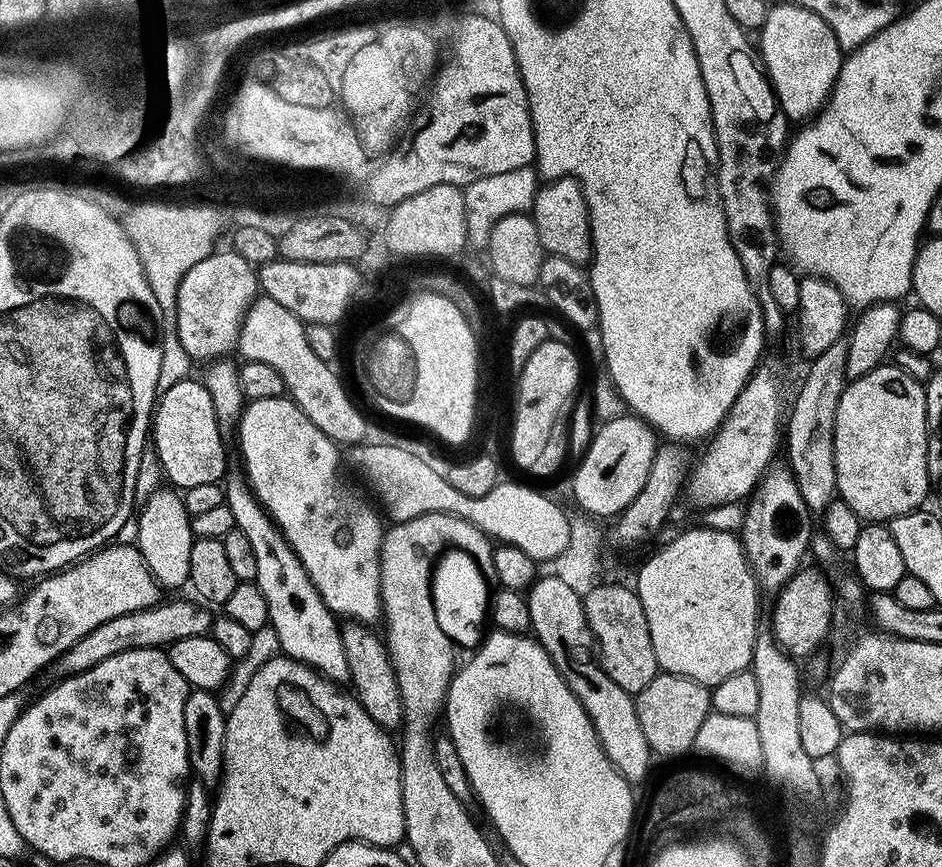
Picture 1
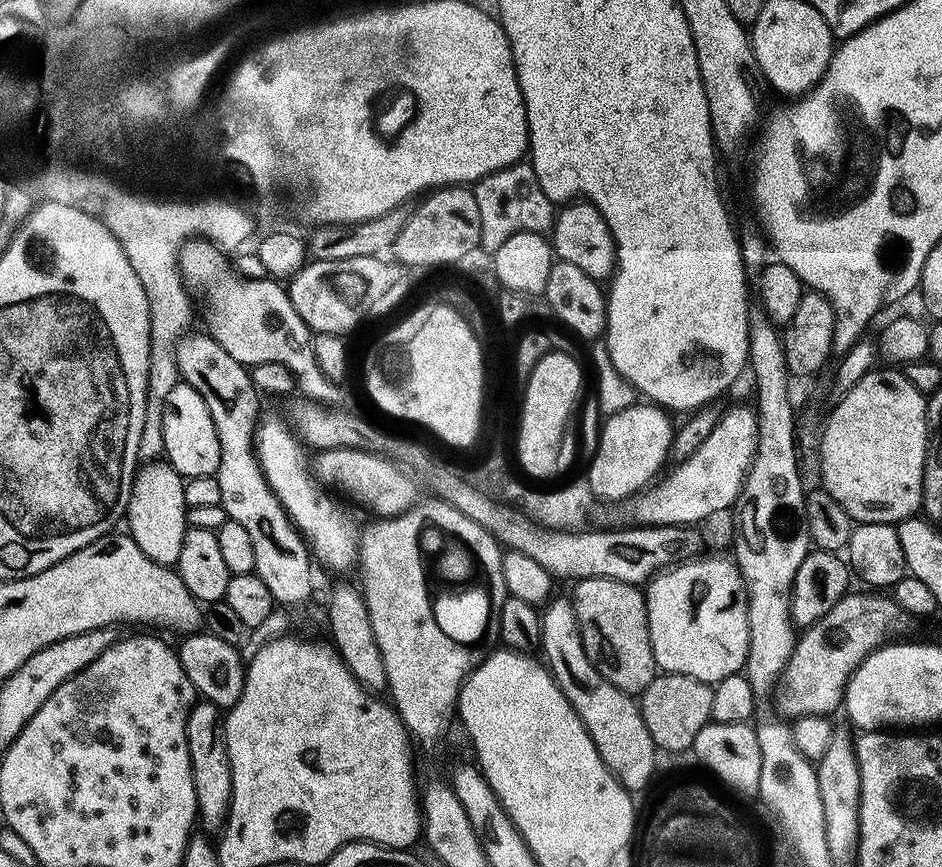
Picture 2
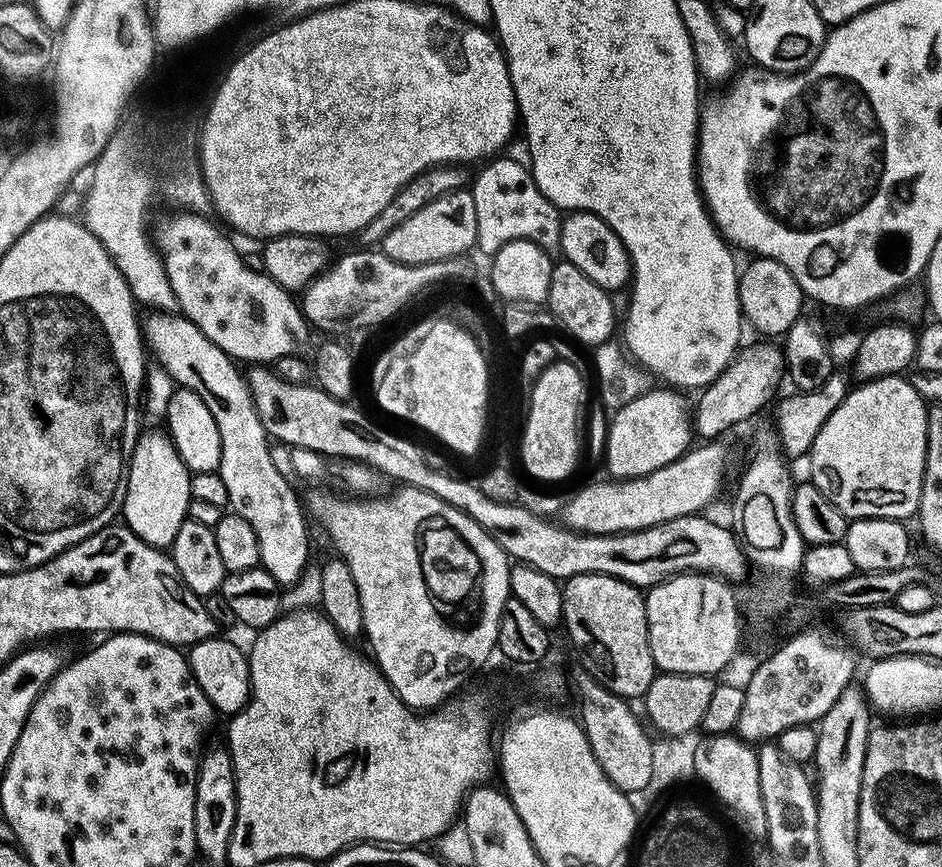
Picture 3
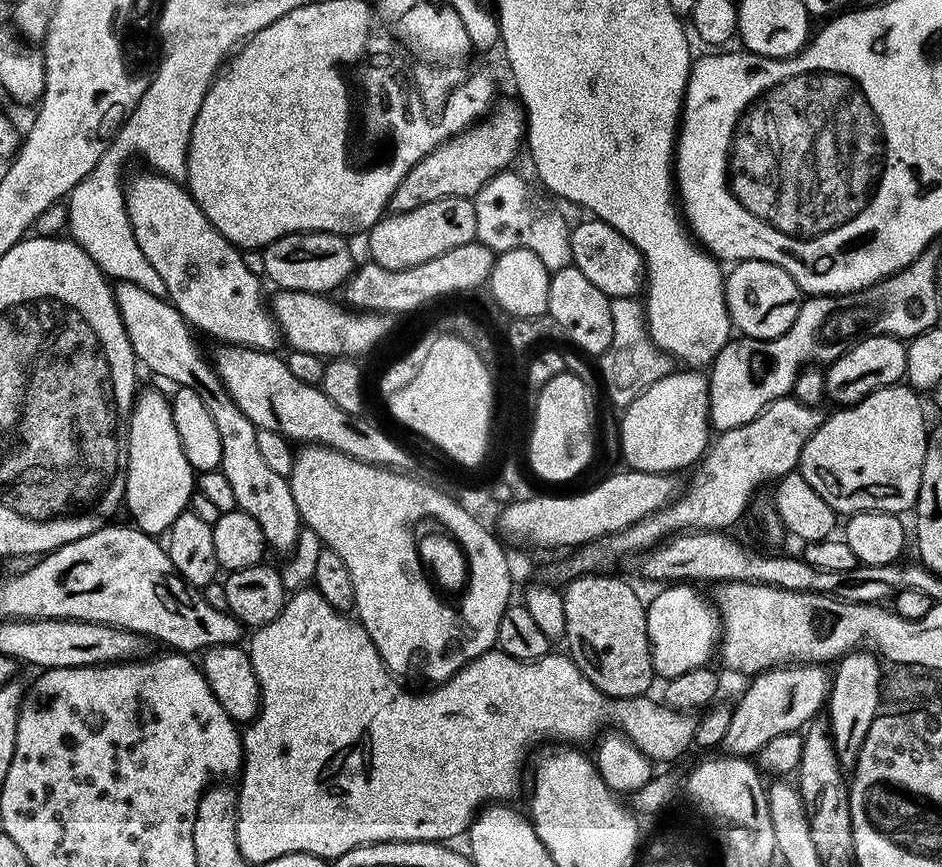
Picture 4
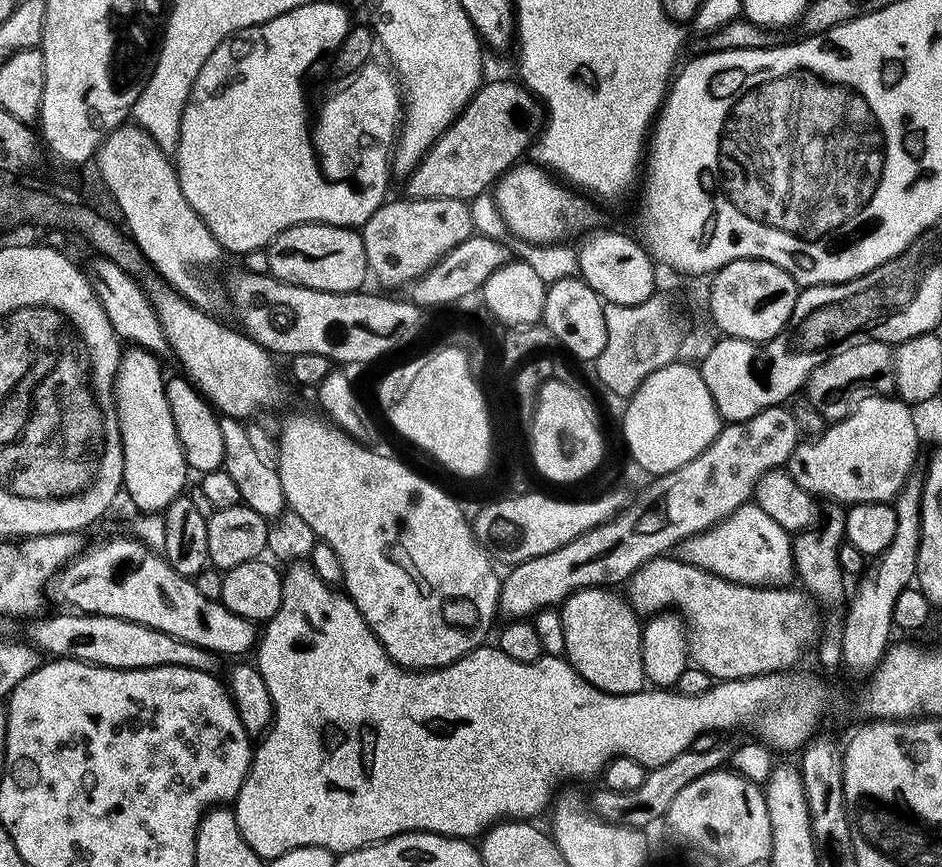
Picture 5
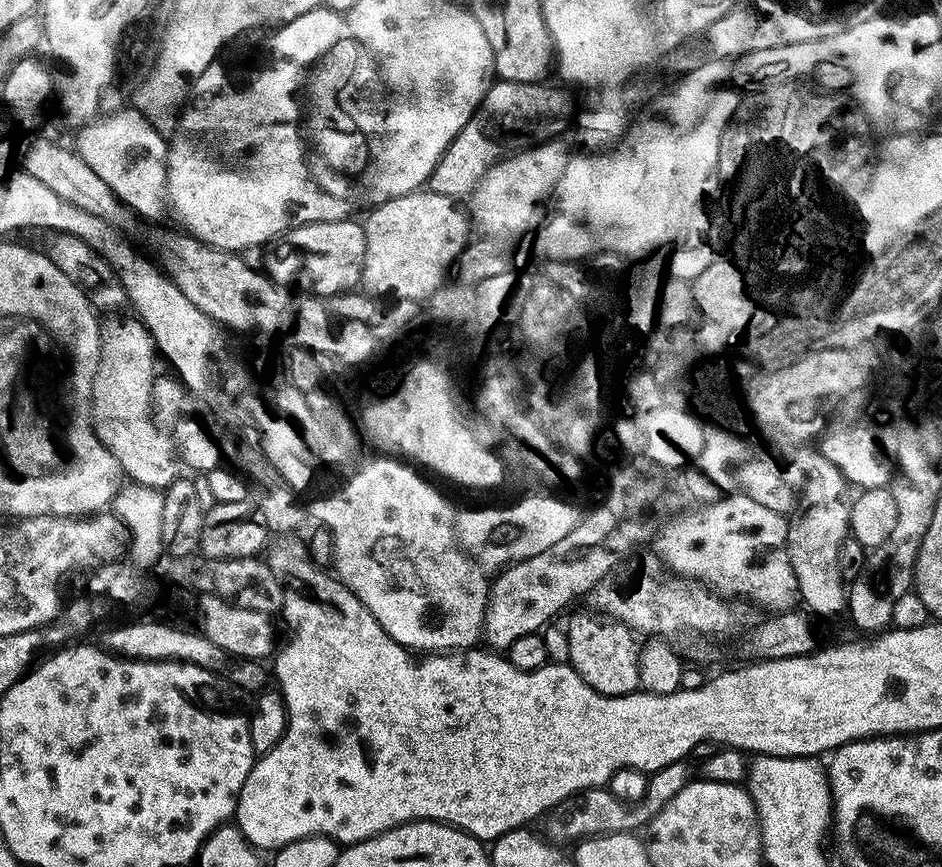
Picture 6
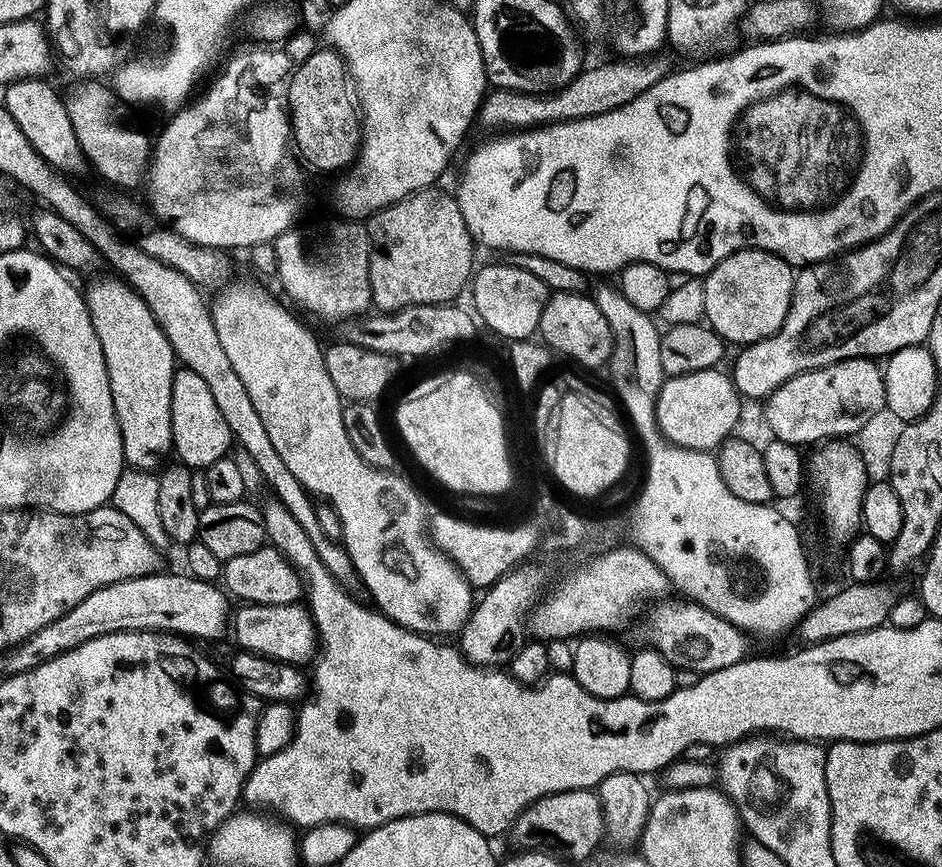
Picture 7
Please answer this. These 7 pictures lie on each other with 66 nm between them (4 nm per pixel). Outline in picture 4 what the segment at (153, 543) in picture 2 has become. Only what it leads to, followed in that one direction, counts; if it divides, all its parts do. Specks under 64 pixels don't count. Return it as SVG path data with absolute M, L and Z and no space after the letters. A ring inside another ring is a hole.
M148 388L139 393L136 399L132 401L132 413L128 419L128 471L124 473L124 499L123 503L128 504L128 512L132 515L131 523L141 531L148 533L152 537L159 537L161 534L167 533L169 526L174 522L174 518L178 518L178 514L182 514L190 504L194 489L197 487L198 480L194 475L194 470L190 466L190 462L186 458L186 454L182 450L182 442L178 438L178 430L174 426L174 418L172 417L172 405L167 395L163 396L160 392L155 392L154 389Z

